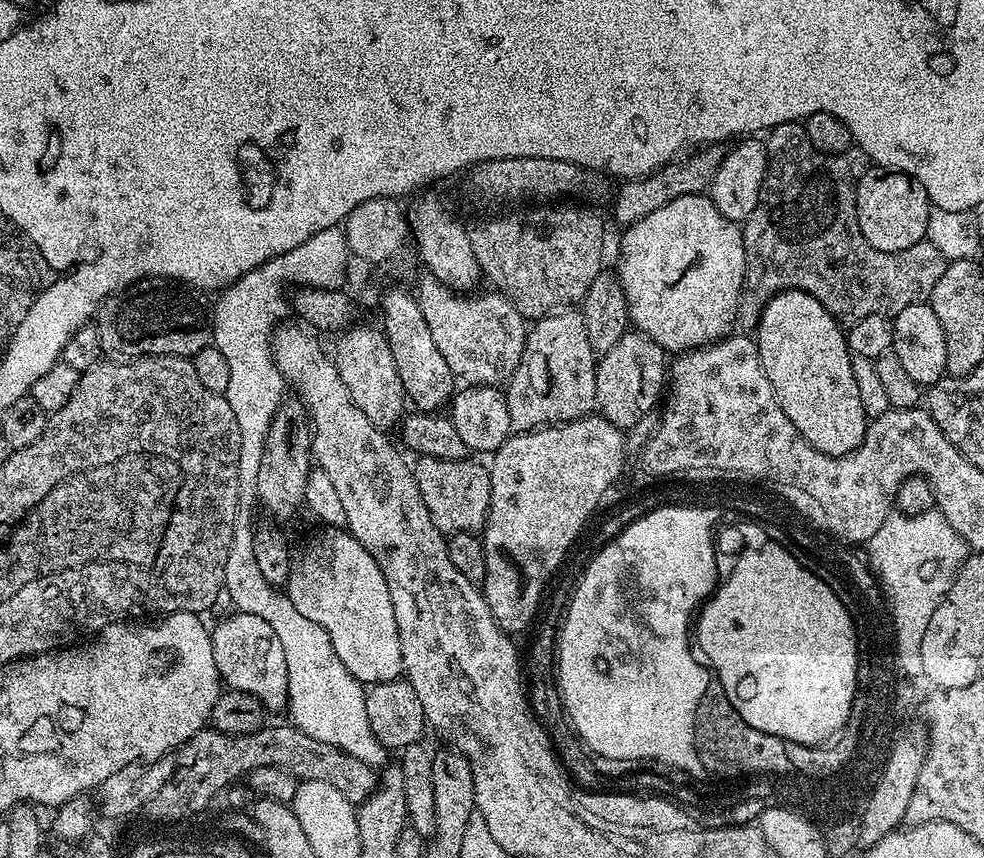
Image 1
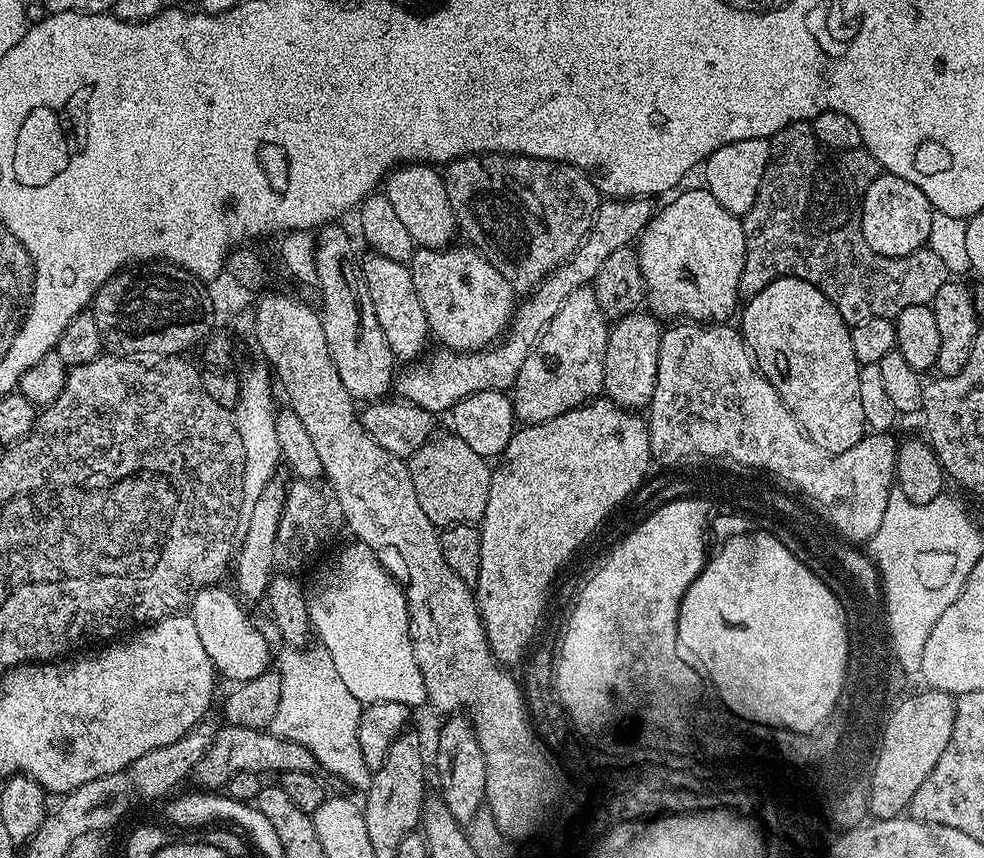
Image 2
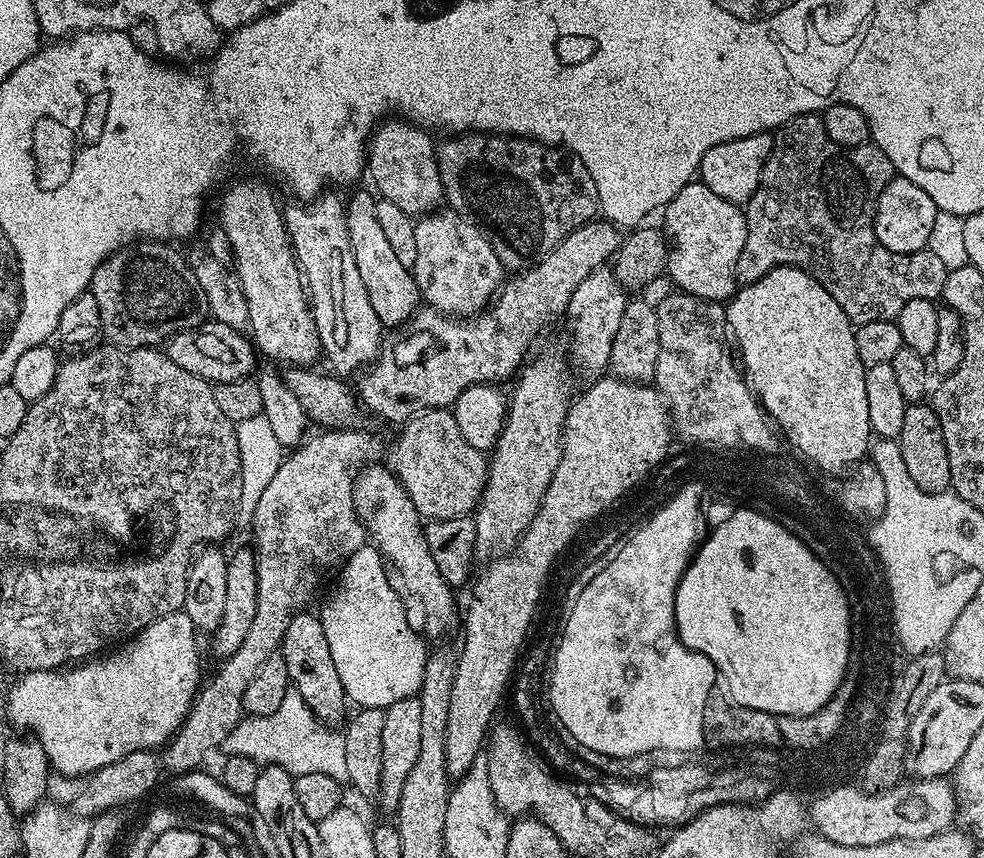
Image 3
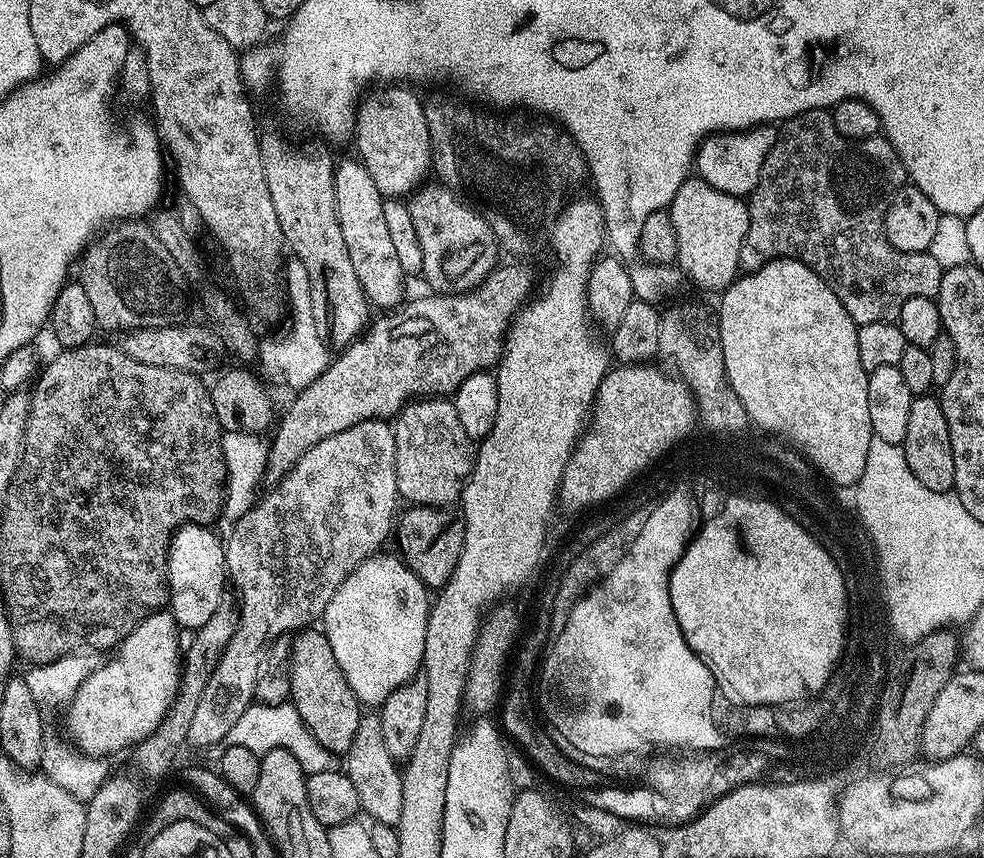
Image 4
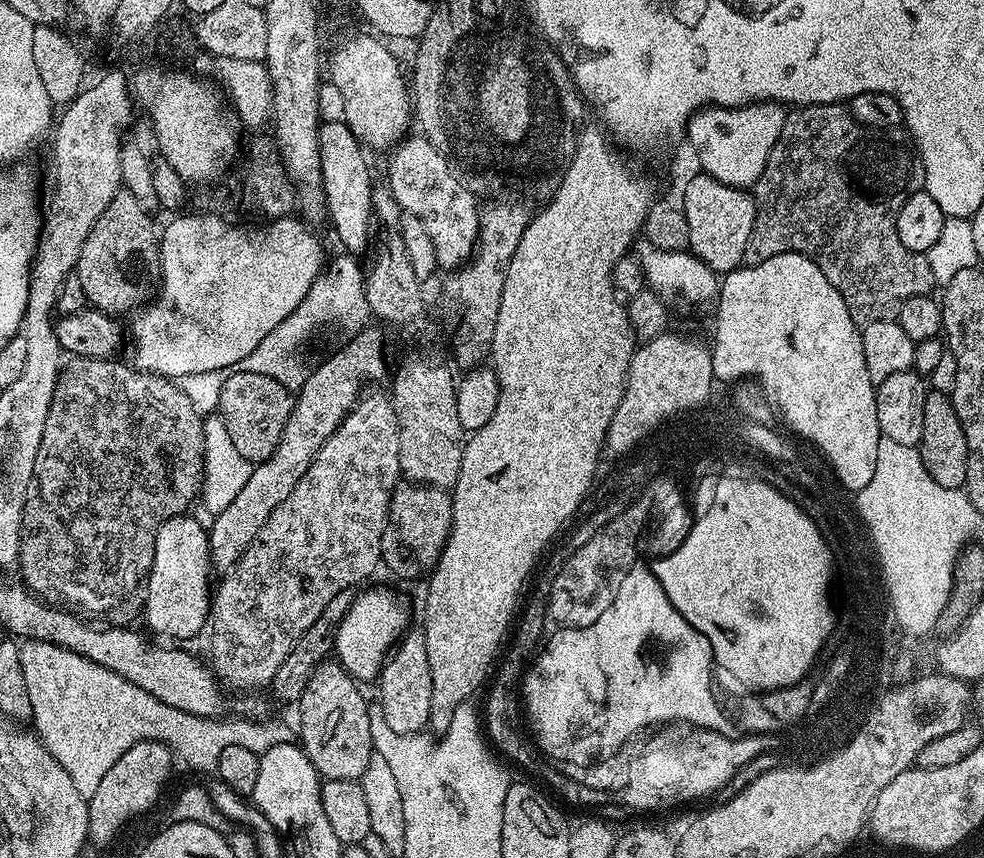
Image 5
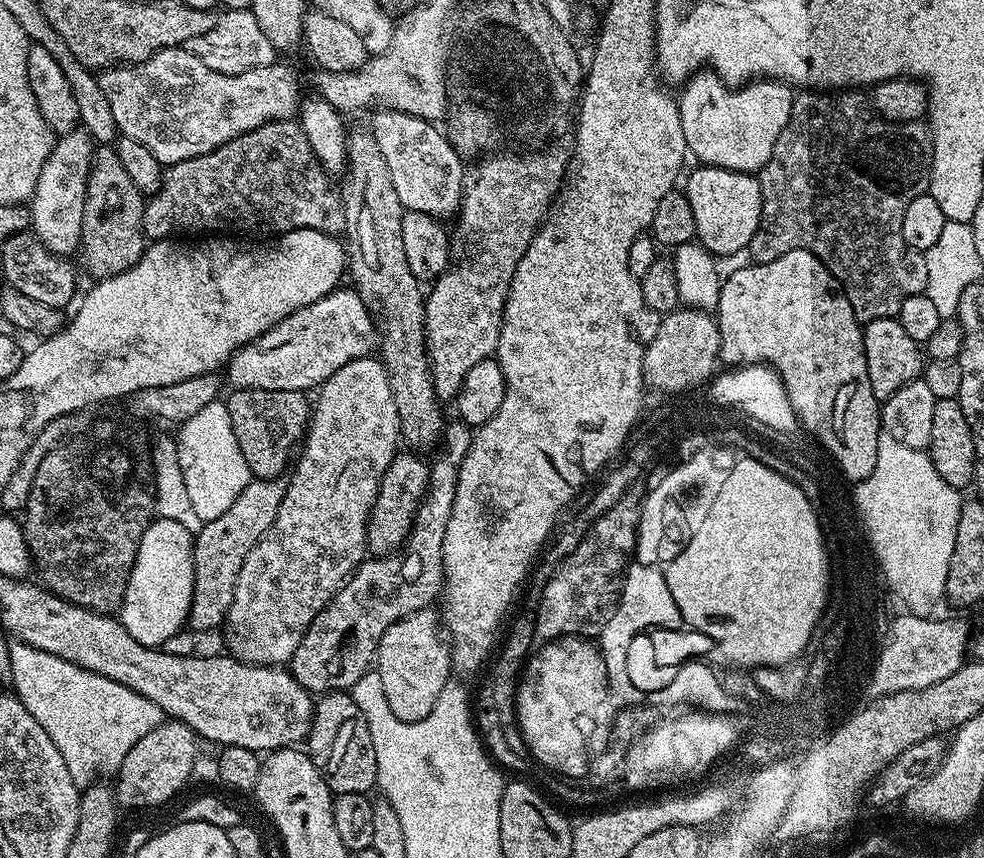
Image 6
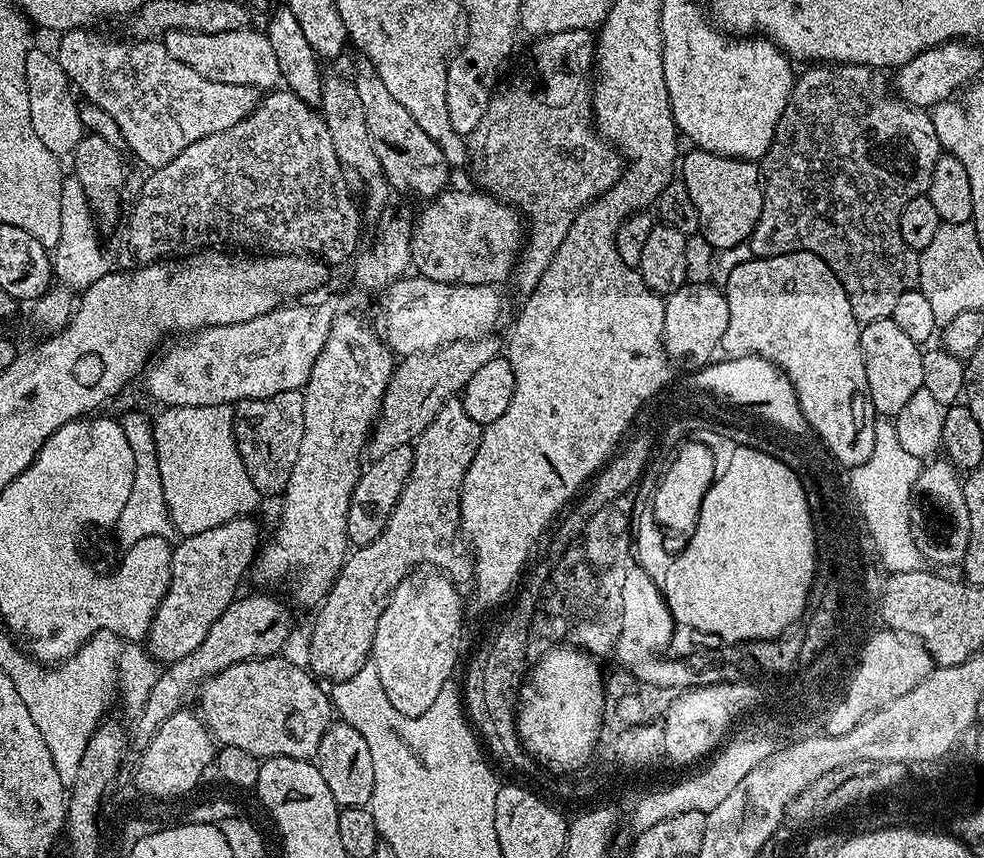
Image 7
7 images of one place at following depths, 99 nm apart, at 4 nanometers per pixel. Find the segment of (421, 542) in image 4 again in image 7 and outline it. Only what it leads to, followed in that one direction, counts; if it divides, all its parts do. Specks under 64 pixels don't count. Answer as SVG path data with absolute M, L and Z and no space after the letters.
M411 444L394 446L394 450L386 450L386 454L375 457L371 462L373 464L369 468L367 465L361 471L348 511L348 543L356 548L374 542L374 538L382 534L392 508L410 479L410 470L414 466L414 447Z

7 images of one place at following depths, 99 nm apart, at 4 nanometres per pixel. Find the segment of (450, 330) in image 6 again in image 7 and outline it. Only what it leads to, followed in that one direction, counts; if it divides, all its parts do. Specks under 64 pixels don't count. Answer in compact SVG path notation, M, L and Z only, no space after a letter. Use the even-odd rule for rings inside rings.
M575 28L574 30L566 30L565 32L550 32L546 36L539 37L535 43L536 45L533 46L532 53L528 56L528 61L524 64L525 76L514 77L501 92L499 89L493 95L492 100L486 106L486 114L482 114L482 122L478 122L478 126L474 126L472 133L466 137L468 164L470 165L470 169L472 168L473 174L476 175L477 182L481 184L477 185L487 195L494 196L497 200L503 200L506 204L511 204L526 221L528 231L526 243L521 251L520 259L516 261L514 269L514 281L516 280L516 288L521 294L527 294L536 289L538 282L542 278L542 274L546 270L546 266L550 266L550 262L554 258L558 246L562 246L566 234L570 234L570 226L574 226L574 218L578 218L580 211L586 205L592 203L596 197L615 186L620 181L620 176L624 173L626 167L624 157L597 132L592 118L593 81L590 77L593 75L594 61L596 59L596 36L587 28ZM485 338L483 340L459 340L457 344L448 344L439 349L427 358L420 356L406 356L397 363L392 372L392 377L388 383L388 389L384 391L384 401L380 407L380 414L375 424L372 425L370 439L366 445L367 451L373 457L386 454L386 450L394 450L394 446L406 446L407 444L415 445L417 438L434 422L434 416L446 402L453 398L459 397L464 391L466 382L474 378L474 374L484 365L490 362L490 358L501 355L502 344L496 341L496 338Z

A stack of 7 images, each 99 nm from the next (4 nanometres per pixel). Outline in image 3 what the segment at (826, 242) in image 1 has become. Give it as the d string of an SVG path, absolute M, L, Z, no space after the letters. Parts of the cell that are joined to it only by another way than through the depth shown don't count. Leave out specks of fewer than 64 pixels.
M819 115L799 116L790 122L786 122L781 128L775 129L772 137L772 149L768 155L766 166L762 170L760 185L746 205L746 242L742 246L742 254L738 254L738 266L736 267L737 285L743 286L758 282L758 278L770 274L770 270L775 268L801 268L803 272L808 272L828 291L830 298L834 298L834 302L838 302L838 306L842 306L842 310L852 319L853 325L856 326L866 322L895 320L899 316L902 306L906 306L906 302L914 302L914 298L922 298L933 302L939 301L943 297L946 278L950 270L946 266L942 266L942 261L933 252L925 250L923 252L911 252L910 254L898 254L897 252L886 250L886 246L882 246L876 240L874 226L872 225L874 214L876 213L876 203L884 187L892 181L893 175L894 169L890 158L886 158L886 154L882 154L882 150L877 144L869 142L859 144L853 148L838 146L832 141L830 134L826 134L826 126Z

